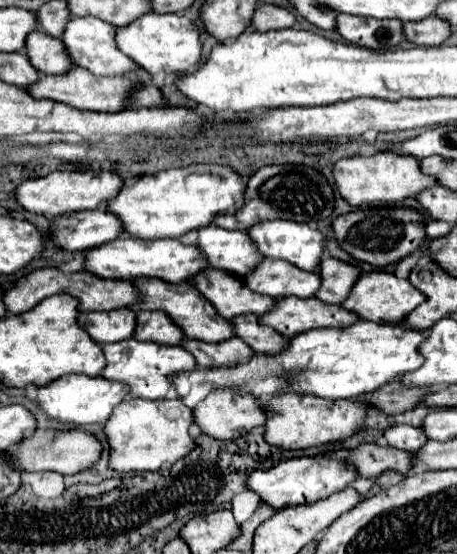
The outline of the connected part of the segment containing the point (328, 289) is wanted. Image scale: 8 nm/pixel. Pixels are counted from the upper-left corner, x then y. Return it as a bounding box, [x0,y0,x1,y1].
[317,257,361,305]

